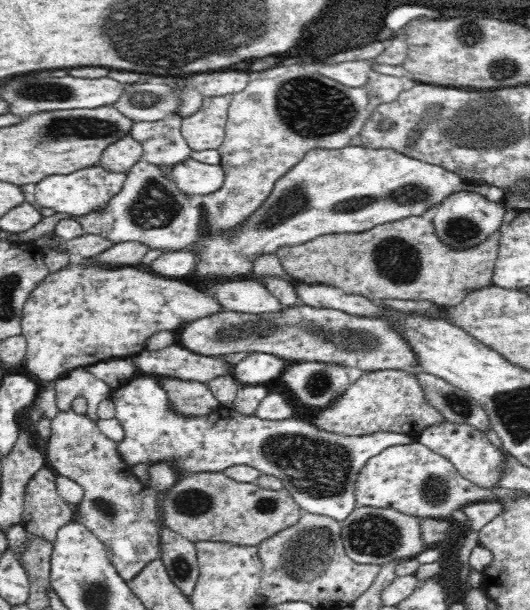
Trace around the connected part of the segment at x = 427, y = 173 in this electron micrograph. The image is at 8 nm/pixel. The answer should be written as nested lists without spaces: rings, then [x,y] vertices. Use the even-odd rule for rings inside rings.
[[[348,145],[345,148],[336,148],[333,150],[312,150],[306,153],[303,160],[300,160],[298,164],[296,164],[292,169],[289,169],[288,172],[285,172],[284,176],[282,176],[274,186],[274,189],[271,191],[269,197],[260,204],[260,209],[257,209],[240,227],[235,227],[234,231],[216,231],[210,232],[210,228],[208,228],[207,220],[206,220],[206,211],[204,211],[204,207],[199,202],[199,199],[193,200],[192,196],[188,196],[175,184],[174,181],[169,180],[163,176],[163,172],[161,168],[158,166],[152,165],[146,161],[140,160],[133,168],[130,170],[130,176],[126,178],[126,182],[124,182],[124,188],[122,188],[122,192],[120,194],[116,194],[116,196],[112,197],[112,200],[107,204],[108,208],[104,208],[102,212],[92,212],[92,214],[88,214],[88,216],[84,216],[84,218],[77,218],[78,223],[82,225],[84,231],[88,234],[98,235],[108,240],[111,240],[113,243],[125,243],[125,242],[135,242],[142,243],[148,247],[148,250],[158,249],[162,252],[176,252],[176,251],[188,251],[194,253],[194,257],[196,257],[196,266],[194,268],[194,272],[191,274],[194,275],[196,280],[201,283],[200,287],[206,286],[208,282],[228,282],[228,280],[252,280],[254,274],[254,263],[262,256],[262,255],[275,255],[277,254],[277,250],[279,248],[284,247],[295,247],[299,244],[306,244],[311,240],[314,240],[316,237],[322,235],[332,235],[334,232],[364,232],[364,230],[370,230],[370,228],[376,228],[382,224],[392,223],[401,219],[408,219],[409,217],[421,217],[430,209],[430,206],[438,205],[448,196],[454,195],[456,192],[467,191],[467,192],[476,192],[490,201],[495,202],[503,202],[505,192],[504,190],[488,185],[488,184],[468,184],[468,182],[462,179],[458,174],[454,172],[449,172],[447,169],[442,169],[441,167],[424,163],[423,161],[416,160],[414,158],[405,156],[404,153],[392,151],[392,150],[376,150],[367,147],[358,147],[353,145]]]

